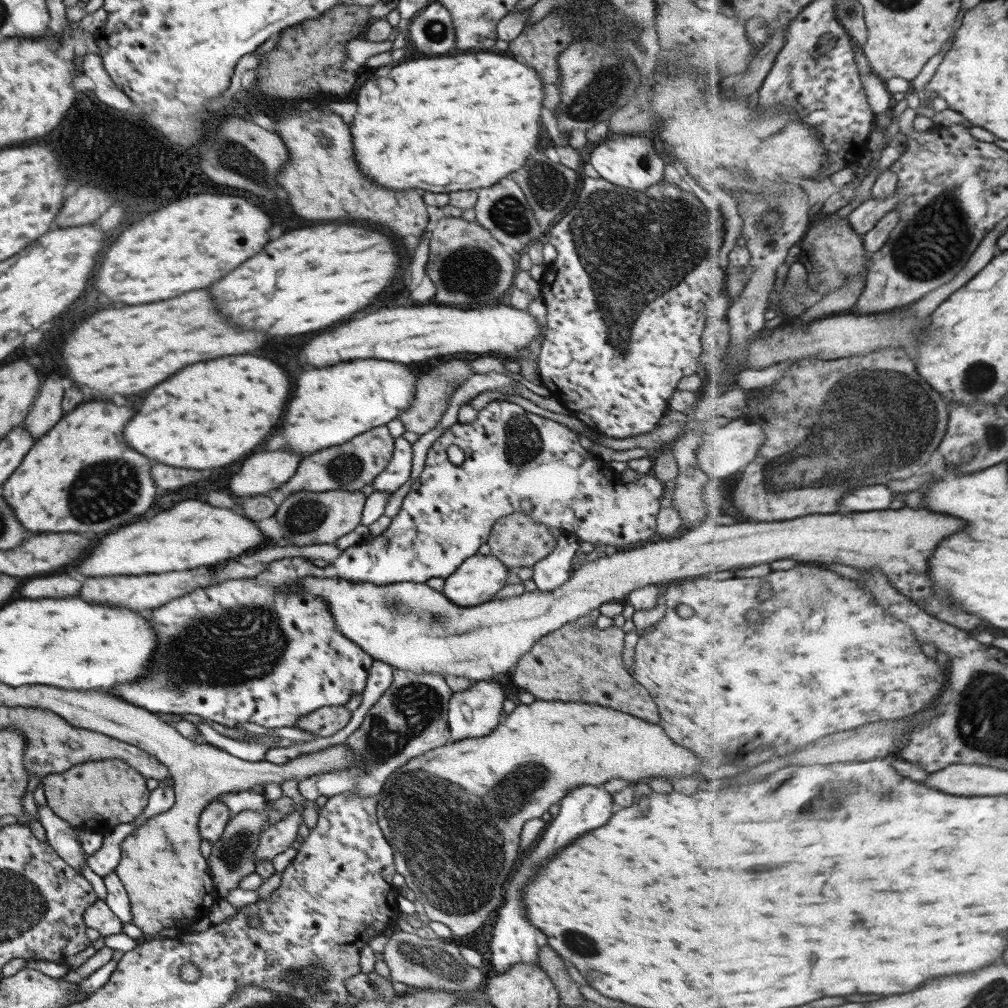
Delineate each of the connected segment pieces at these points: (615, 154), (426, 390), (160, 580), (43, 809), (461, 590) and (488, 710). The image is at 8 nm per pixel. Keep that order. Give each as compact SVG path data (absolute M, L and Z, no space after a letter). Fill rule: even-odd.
M620 134L614 140L599 144L590 154L589 163L603 180L634 191L646 191L650 186L655 186L664 180L665 164L656 153L654 142L649 134L641 136Z
M460 359L445 360L443 364L434 368L427 374L421 374L418 378L416 395L412 399L412 405L404 411L400 411L398 420L404 424L404 428L408 432L415 432L416 434L426 434L429 430L436 428L440 422L446 408L450 404L454 392L464 384L464 381L473 374L474 371L470 367L470 362Z
M198 567L194 570L184 570L184 572L164 572L162 574L140 574L140 576L112 576L112 578L88 578L88 582L82 584L80 598L86 602L98 602L98 604L112 604L112 606L122 606L134 612L142 612L148 608L158 608L170 600L194 589L208 587L216 582L214 571L208 567Z
M38 804L38 814L47 842L68 866L81 873L84 862L87 862L87 854L78 841L79 828L56 816L47 804Z
M478 552L467 558L448 578L445 578L441 592L458 606L476 606L494 598L495 594L508 584L510 569L516 570L506 566L492 554L482 555Z
M486 679L473 682L472 687L468 689L454 692L449 701L450 740L482 737L492 732L501 722L500 711L503 710L503 703L506 700L505 691L498 682Z

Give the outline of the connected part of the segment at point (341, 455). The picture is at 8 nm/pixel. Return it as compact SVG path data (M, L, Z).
M382 425L358 434L358 437L339 446L322 449L316 454L306 456L298 465L296 473L278 488L288 497L300 490L322 492L326 490L361 490L370 484L389 464L394 452L394 439L390 436L388 426Z

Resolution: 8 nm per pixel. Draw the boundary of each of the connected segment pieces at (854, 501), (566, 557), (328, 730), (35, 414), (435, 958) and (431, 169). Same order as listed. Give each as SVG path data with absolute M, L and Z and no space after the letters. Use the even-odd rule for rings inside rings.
M862 486L842 500L840 512L864 512L864 510L884 510L894 502L894 494L888 486Z
M563 533L559 538L560 546L534 564L531 579L536 583L538 591L552 591L570 577L572 558L580 543L578 537Z
M345 705L326 706L316 710L314 713L302 716L294 727L300 730L310 732L318 737L334 736L338 730L342 730L348 724L352 713L349 712Z
M52 374L40 388L38 396L32 403L32 410L26 415L22 424L26 426L34 441L42 438L42 435L62 418L62 406L60 406L62 398L64 398L62 376Z
M392 932L384 946L382 958L390 969L391 978L417 990L444 989L450 992L470 992L486 982L481 968L470 966L459 950L459 942L440 938L424 939L416 933Z
M464 54L464 56L438 56L438 58L420 58L420 60L410 60L404 64L394 64L386 76L374 75L374 78L368 78L356 95L356 114L352 120L352 140L354 140L354 160L358 162L358 170L366 174L374 184L386 188L386 190L410 190L410 188L422 188L428 192L454 192L466 190L480 190L485 187L493 186L498 181L506 178L510 170L519 170L524 166L526 158L530 156L532 150L536 150L540 130L542 130L542 120L538 116L540 104L542 104L544 92L540 84L540 76L516 62L514 58L500 56L500 54Z

